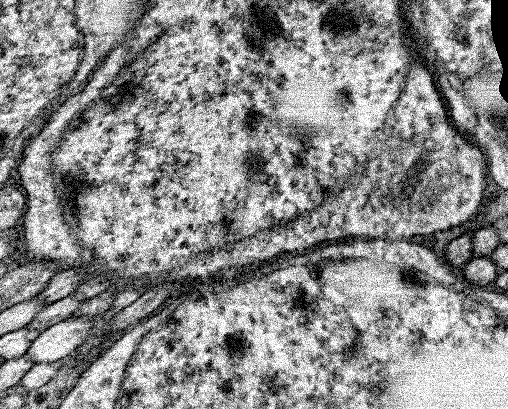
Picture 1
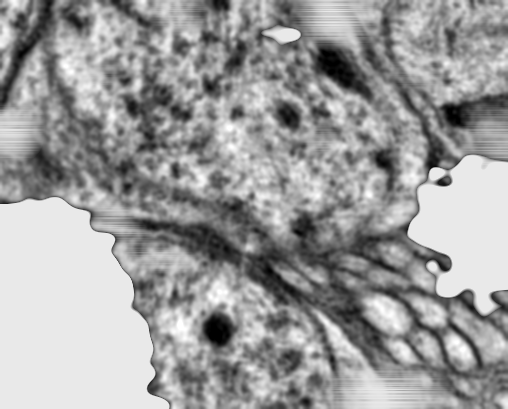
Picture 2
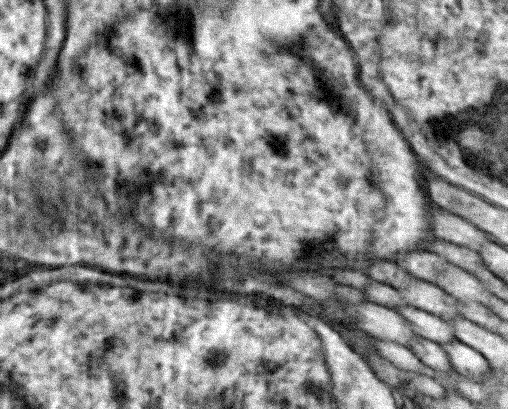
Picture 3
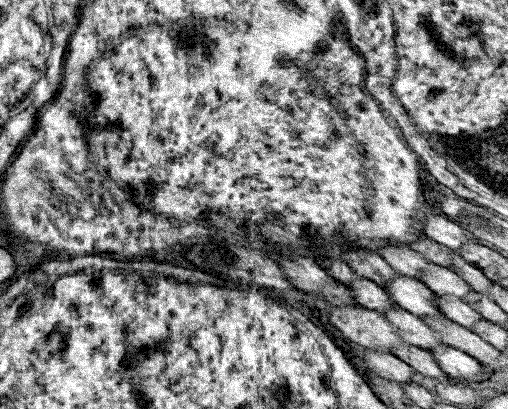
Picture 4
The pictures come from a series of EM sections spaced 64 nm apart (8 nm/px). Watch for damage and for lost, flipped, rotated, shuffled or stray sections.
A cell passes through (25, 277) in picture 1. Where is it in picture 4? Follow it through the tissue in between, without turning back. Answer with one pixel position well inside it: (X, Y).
(406, 262)

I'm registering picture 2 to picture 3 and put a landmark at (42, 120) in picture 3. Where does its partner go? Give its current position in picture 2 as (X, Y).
(41, 76)

